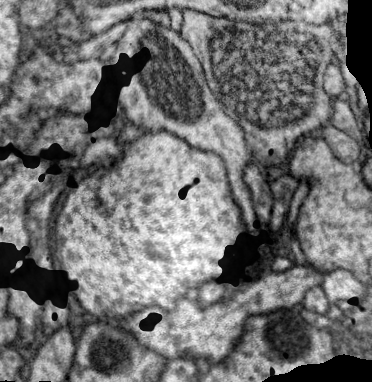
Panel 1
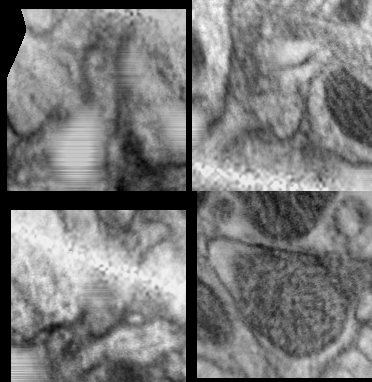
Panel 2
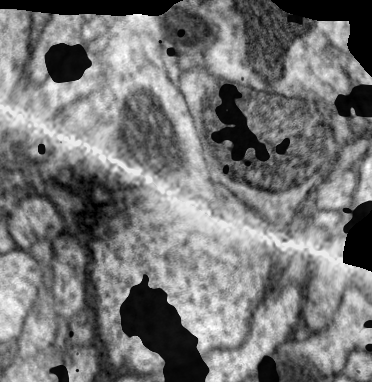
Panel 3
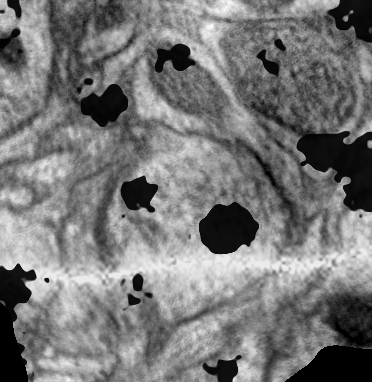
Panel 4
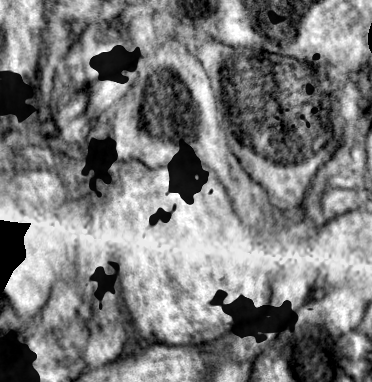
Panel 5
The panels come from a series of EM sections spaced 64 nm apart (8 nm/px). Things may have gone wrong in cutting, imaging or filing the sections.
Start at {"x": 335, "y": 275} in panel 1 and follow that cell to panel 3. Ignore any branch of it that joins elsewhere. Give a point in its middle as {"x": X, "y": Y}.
{"x": 366, "y": 368}

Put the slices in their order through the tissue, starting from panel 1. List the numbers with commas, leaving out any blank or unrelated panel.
1, 2, 4, 5, 3

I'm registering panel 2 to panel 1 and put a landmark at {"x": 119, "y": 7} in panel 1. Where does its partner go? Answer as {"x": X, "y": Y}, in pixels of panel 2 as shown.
{"x": 311, "y": 46}

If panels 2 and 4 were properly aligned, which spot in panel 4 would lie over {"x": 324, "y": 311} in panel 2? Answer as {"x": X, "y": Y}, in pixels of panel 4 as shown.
{"x": 328, "y": 78}

